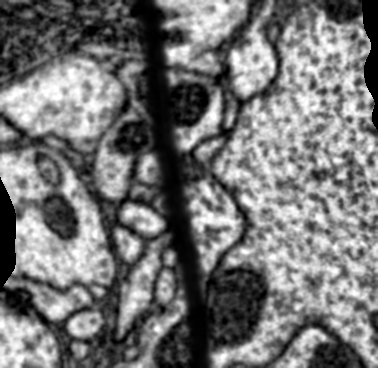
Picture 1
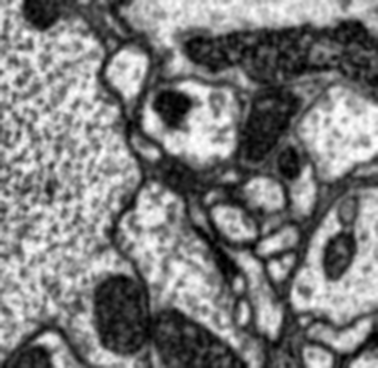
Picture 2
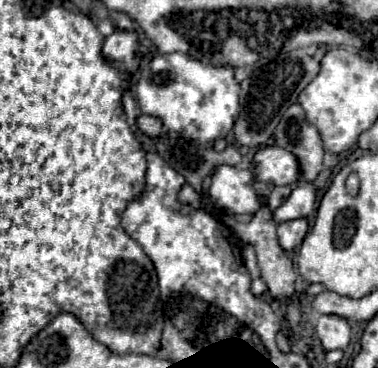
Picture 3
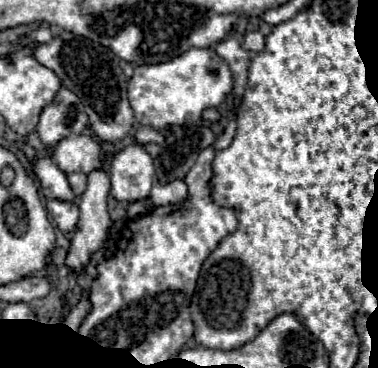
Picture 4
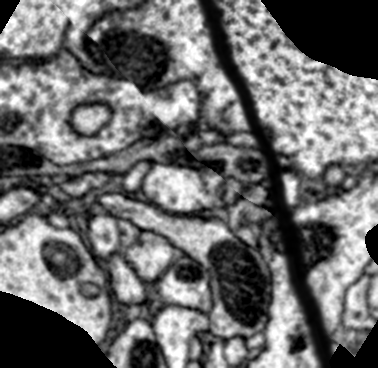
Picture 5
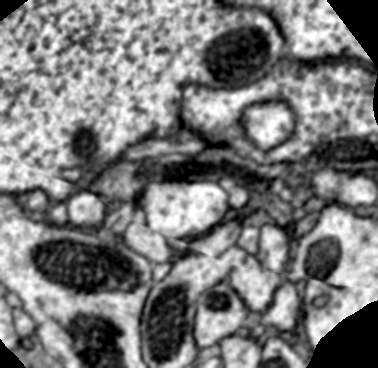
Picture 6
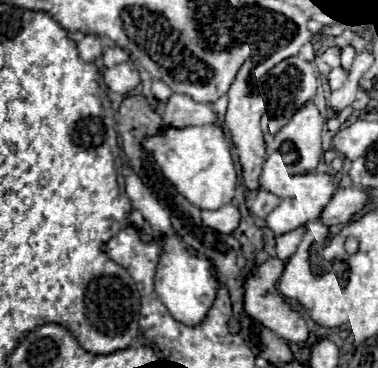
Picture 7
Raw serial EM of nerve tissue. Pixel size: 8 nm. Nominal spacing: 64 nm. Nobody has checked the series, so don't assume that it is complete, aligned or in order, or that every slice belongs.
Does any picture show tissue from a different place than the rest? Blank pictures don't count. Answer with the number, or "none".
none

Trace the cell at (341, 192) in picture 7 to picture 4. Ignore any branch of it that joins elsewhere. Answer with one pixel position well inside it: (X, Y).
(54, 184)

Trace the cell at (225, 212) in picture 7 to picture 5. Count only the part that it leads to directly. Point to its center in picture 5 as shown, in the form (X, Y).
(131, 181)

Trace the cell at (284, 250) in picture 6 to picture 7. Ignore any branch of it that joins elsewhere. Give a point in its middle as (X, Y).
(291, 213)

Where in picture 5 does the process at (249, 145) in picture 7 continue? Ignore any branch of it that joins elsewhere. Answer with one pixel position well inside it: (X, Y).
(240, 286)

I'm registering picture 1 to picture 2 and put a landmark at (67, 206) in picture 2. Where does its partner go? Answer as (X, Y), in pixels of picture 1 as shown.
(296, 203)

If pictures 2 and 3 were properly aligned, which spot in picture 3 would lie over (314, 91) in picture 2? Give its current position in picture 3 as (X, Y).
(311, 59)

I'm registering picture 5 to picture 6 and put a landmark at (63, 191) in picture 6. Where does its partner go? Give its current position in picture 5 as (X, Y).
(307, 168)

